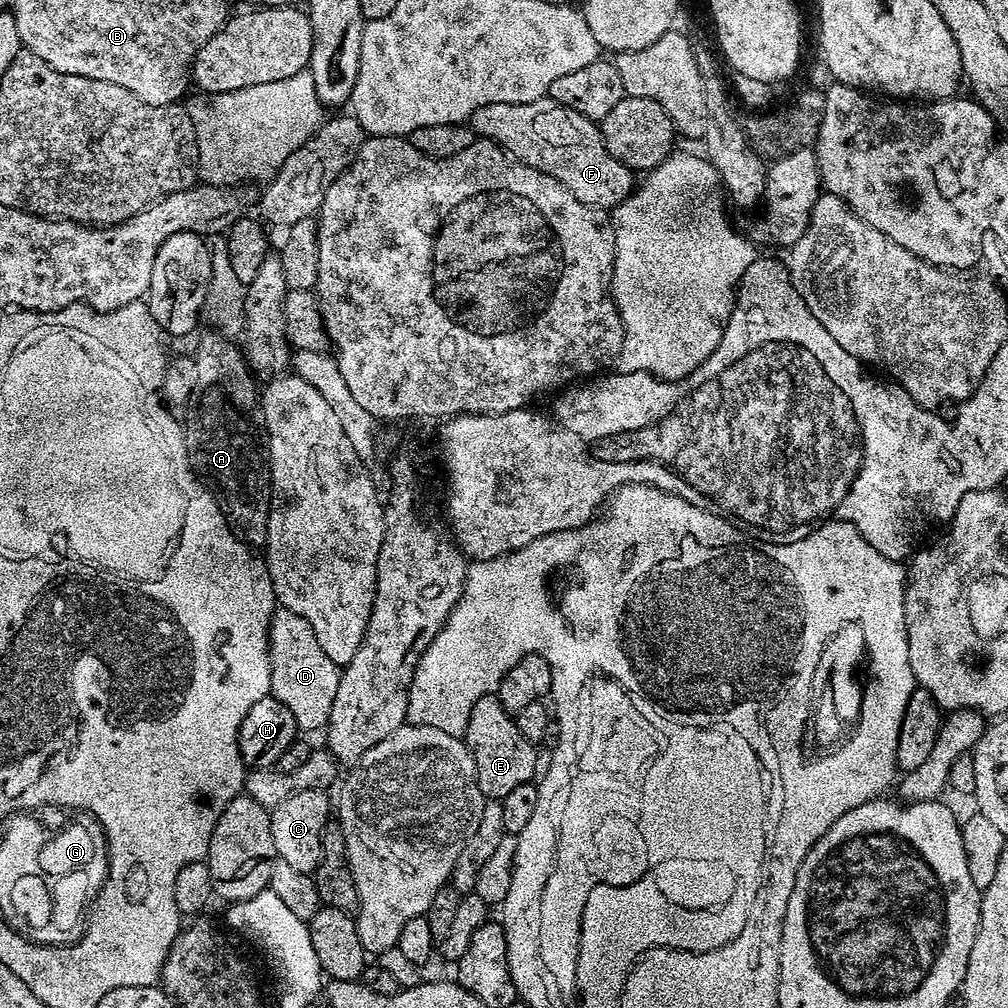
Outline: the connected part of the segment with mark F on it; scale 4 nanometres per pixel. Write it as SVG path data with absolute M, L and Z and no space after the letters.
M547 98L521 104L494 102L479 108L470 117L470 126L477 137L494 141L515 160L534 166L534 170L542 170L562 182L578 202L611 210L632 193L633 169L618 162L618 158L606 150L600 124L578 114L578 110L570 110Z

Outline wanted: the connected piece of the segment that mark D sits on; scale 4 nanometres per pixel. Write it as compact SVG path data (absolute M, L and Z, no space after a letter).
M279 606L273 609L272 618L268 623L268 645L268 654L271 660L271 695L275 696L276 700L282 702L294 714L296 725L301 731L323 729L328 722L334 694L337 693L340 681L339 667L323 653L322 646L318 645L318 640L314 637L308 620Z

